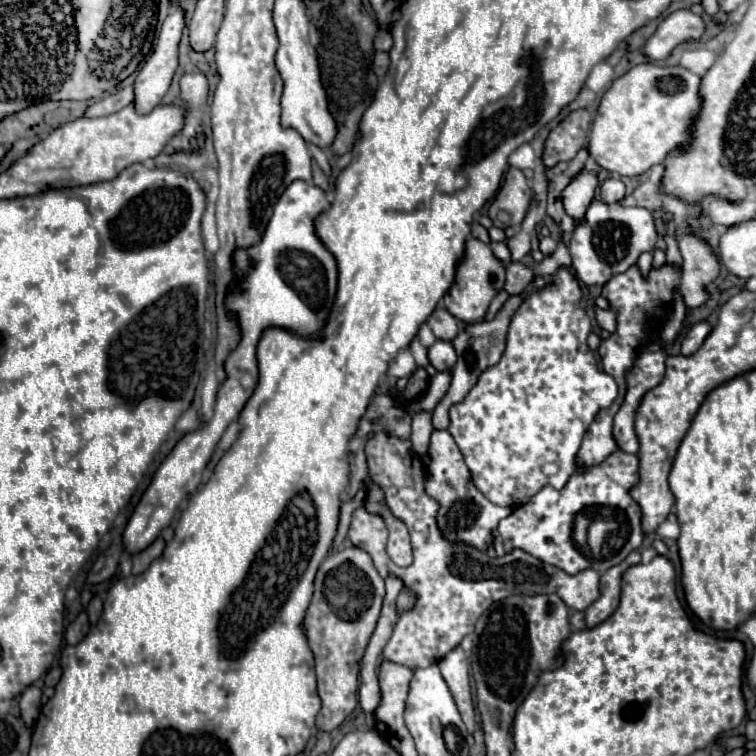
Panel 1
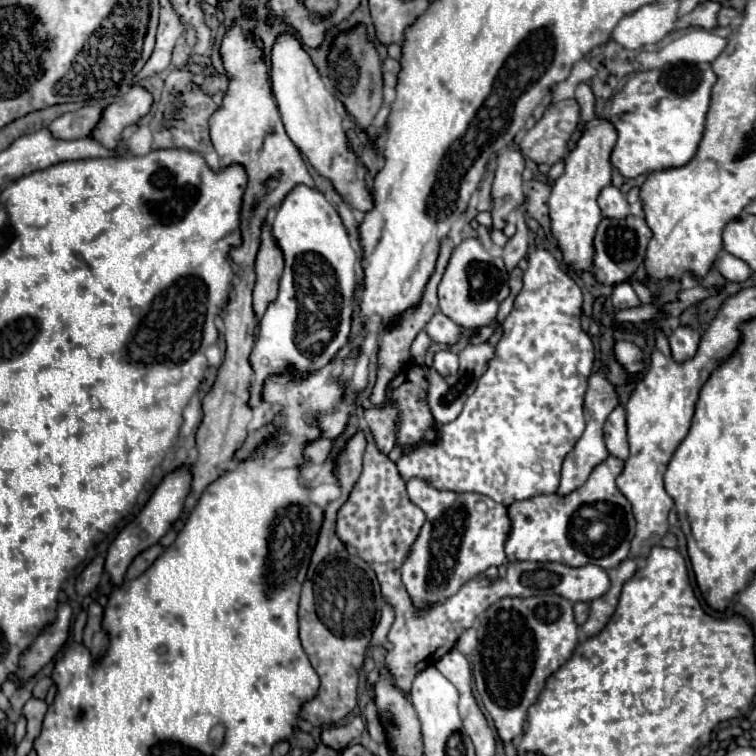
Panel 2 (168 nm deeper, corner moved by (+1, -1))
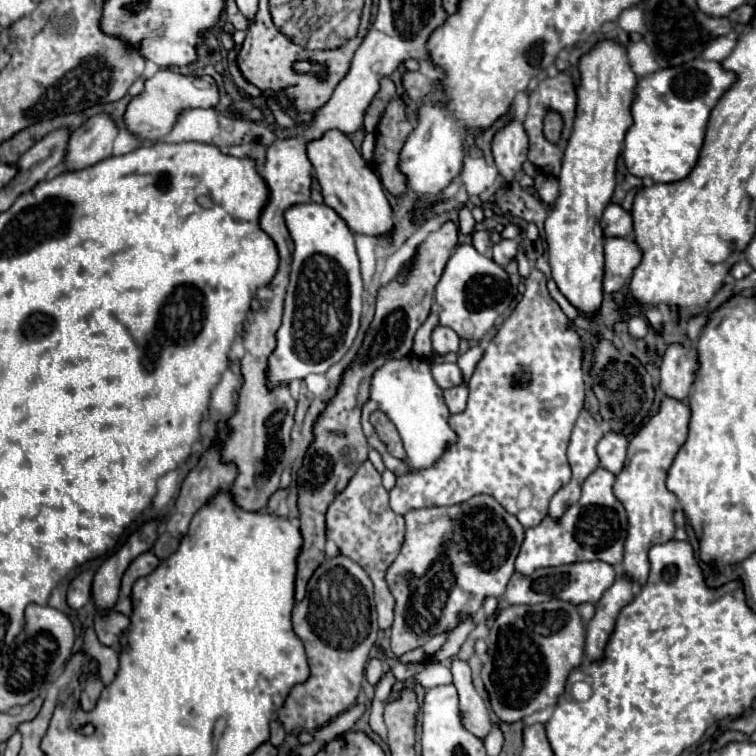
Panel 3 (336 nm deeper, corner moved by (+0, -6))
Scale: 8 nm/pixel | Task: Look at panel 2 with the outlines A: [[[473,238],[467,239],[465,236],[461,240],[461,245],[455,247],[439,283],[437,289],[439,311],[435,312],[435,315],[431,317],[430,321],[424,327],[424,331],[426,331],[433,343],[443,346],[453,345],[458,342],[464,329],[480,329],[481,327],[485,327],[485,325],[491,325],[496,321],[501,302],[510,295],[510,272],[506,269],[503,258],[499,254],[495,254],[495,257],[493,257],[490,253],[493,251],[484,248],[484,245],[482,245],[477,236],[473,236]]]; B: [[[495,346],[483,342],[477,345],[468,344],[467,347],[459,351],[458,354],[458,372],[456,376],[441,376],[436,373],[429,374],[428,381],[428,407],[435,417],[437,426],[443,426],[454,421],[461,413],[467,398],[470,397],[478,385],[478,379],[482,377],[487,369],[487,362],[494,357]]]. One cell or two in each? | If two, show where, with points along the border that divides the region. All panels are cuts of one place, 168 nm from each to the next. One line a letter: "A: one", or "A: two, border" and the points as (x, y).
A: two, border (438, 311), (451, 319), (464, 328)
B: one

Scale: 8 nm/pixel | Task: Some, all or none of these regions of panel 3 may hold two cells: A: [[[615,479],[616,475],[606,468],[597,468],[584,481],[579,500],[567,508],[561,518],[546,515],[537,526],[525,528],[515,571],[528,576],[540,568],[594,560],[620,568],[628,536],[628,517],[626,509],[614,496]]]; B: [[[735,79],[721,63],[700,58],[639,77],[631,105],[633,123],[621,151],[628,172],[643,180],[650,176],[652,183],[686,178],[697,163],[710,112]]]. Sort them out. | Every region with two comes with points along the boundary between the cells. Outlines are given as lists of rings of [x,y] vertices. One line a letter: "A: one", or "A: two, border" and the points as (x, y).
A: one
B: one

